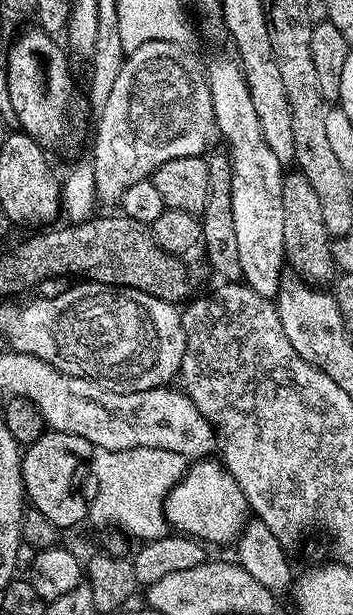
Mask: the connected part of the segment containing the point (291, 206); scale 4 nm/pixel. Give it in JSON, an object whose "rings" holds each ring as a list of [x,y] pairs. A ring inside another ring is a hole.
{"rings":[[[298,172],[284,173],[281,204],[285,204],[285,244],[283,245],[283,252],[286,265],[290,269],[292,266],[296,270],[292,271],[302,281],[309,282],[316,288],[327,284],[323,282],[329,281],[328,283],[330,283],[337,274],[337,267],[331,251],[333,235],[325,228],[325,219],[321,217],[321,203],[317,201],[313,187],[309,185],[309,180],[305,180],[303,174]]]}

